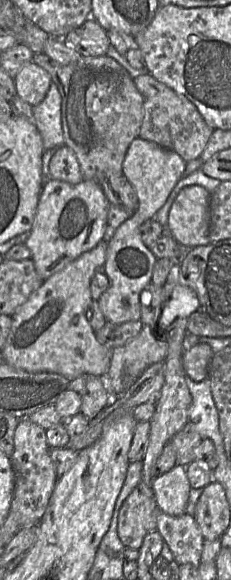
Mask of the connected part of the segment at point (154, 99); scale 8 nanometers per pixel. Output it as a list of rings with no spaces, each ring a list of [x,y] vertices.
[[[150,74],[139,75],[133,80],[143,98],[143,119],[138,138],[177,153],[186,163],[199,158],[214,130],[207,125],[196,106]]]

